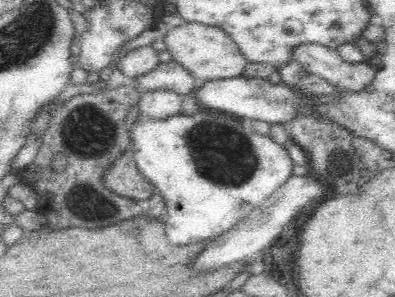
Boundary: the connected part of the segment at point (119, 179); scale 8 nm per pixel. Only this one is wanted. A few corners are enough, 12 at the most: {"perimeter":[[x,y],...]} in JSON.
{"perimeter":[[134,150],[121,154],[105,173],[105,186],[133,199],[155,187],[139,171]]}

